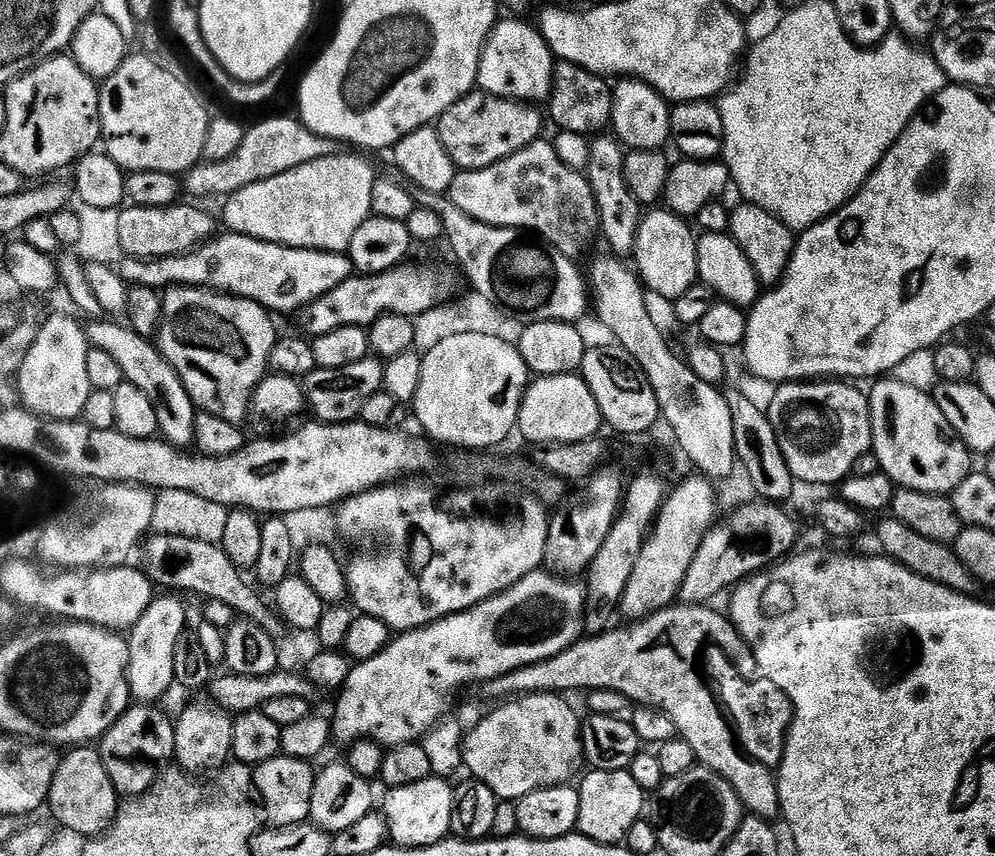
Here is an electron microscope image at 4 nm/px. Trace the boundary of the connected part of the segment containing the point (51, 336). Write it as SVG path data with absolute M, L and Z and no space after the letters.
M49 315L31 350L29 350L24 365L20 367L20 396L23 407L37 416L46 416L49 420L79 421L86 410L86 402L92 397L93 386L90 382L89 367L87 366L90 351L90 336L84 333L84 328L72 316Z

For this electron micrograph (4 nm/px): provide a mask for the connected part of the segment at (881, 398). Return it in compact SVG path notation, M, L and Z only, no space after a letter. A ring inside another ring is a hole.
M880 378L875 381L872 392L867 393L870 414L872 415L872 447L875 452L880 471L891 478L893 484L918 490L919 492L934 492L937 494L951 494L964 479L973 471L973 453L962 442L962 438L946 422L946 414L938 410L935 399L928 396L920 388L907 384L904 380L892 380L896 378Z

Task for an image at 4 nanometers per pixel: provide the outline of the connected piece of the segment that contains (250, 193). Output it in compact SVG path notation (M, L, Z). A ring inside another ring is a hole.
M337 154L327 156L326 158L318 158L314 162L306 162L306 166L298 166L294 170L286 170L286 174L278 174L274 178L266 178L262 182L254 182L250 186L238 190L234 195L227 197L223 201L224 220L232 227L229 229L238 236L249 236L255 240L265 240L271 244L285 244L287 248L313 248L319 252L338 252L344 254L347 253L350 242L358 230L358 226L362 226L364 221L373 215L372 195L374 194L374 182L376 179L378 179L378 172L372 169L370 161L363 160L360 156L343 156L343 154Z

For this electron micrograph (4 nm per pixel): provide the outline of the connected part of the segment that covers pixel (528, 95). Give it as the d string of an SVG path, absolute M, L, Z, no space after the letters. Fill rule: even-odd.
M501 19L488 36L484 52L480 56L478 84L491 96L501 96L507 100L544 102L552 95L552 74L554 57L552 49L544 41L539 27L523 24L523 19Z

